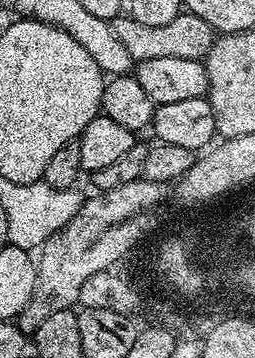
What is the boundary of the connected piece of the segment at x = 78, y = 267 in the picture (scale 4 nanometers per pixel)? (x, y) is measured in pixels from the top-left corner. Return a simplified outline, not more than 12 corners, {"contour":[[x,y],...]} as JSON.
{"contour":[[126,181],[85,198],[38,248],[18,326],[32,335],[75,308],[86,277],[113,266],[84,255],[112,225],[159,208],[169,184]]}

